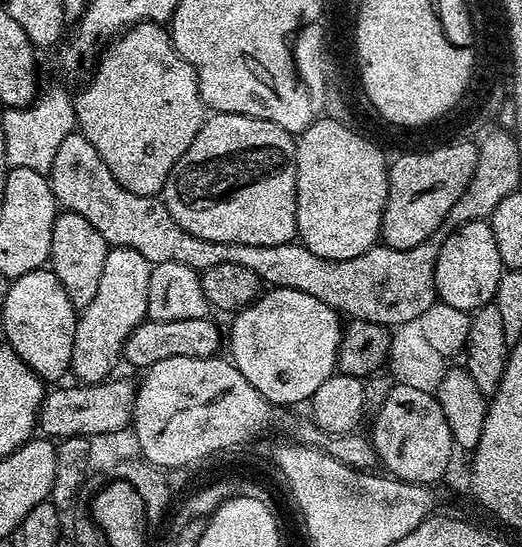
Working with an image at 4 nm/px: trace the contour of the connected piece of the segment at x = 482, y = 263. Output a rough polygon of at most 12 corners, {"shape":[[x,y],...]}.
{"shape":[[489,220],[440,247],[437,300],[467,311],[495,300],[503,272]]}

